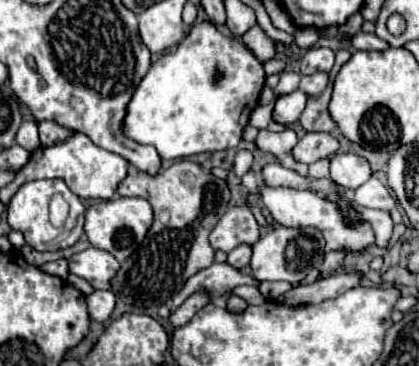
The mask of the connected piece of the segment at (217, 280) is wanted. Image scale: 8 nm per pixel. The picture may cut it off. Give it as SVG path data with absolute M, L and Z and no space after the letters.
M213 263L207 269L201 269L193 277L187 279L185 287L173 295L171 300L171 311L177 309L191 295L197 293L199 289L211 293L211 299L217 301L231 289L251 283L251 275L243 275L239 269L231 267L229 263Z

